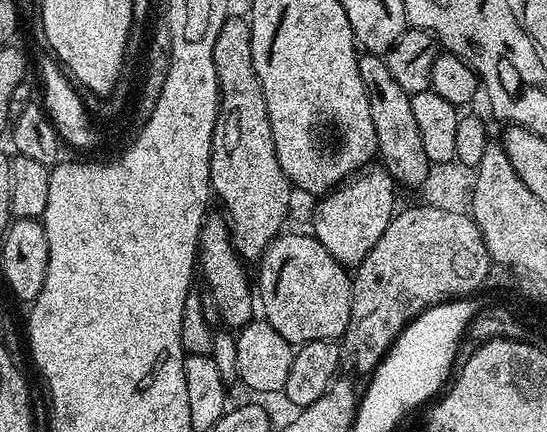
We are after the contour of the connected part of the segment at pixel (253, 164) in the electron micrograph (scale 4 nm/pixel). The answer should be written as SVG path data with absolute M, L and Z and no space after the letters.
M230 16L222 24L222 32L218 32L218 40L214 40L214 72L218 76L220 111L214 124L210 152L210 190L215 201L217 198L224 209L222 214L232 231L236 251L245 260L258 260L263 256L264 249L285 229L284 221L288 218L288 205L292 202L294 187L282 172L274 152L266 100L252 59L252 28L247 17Z

